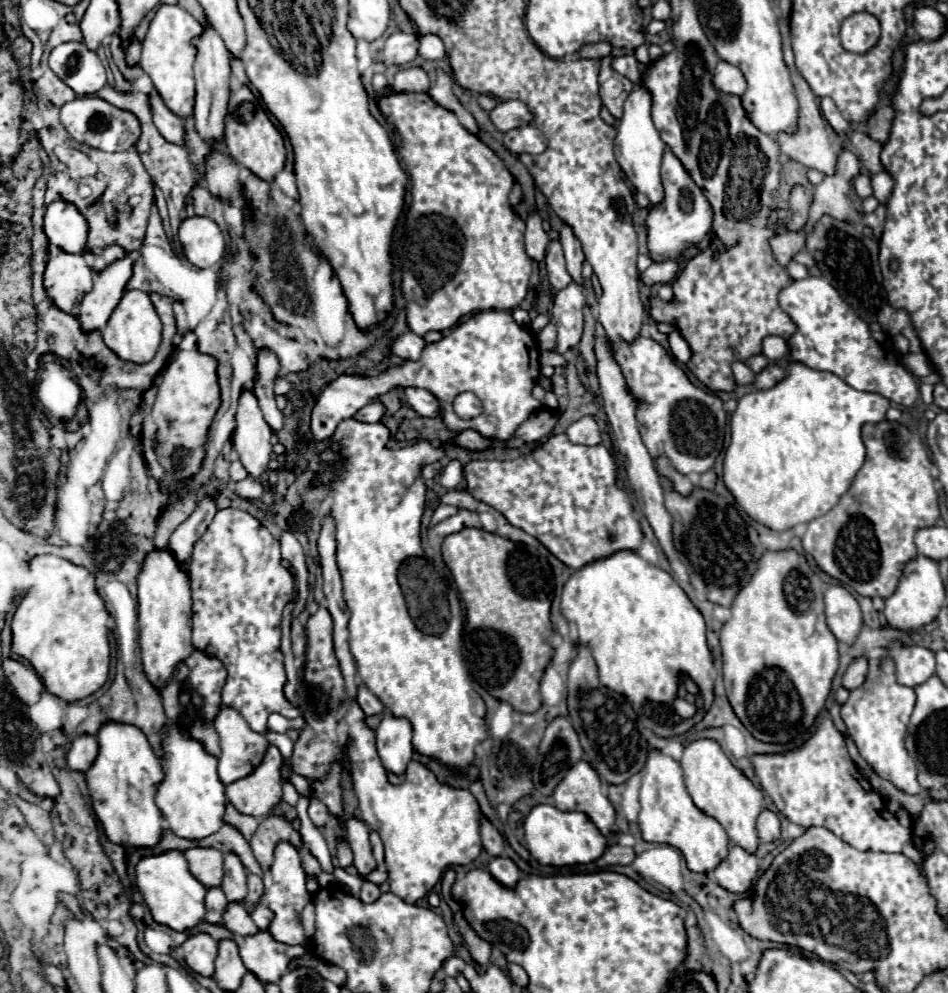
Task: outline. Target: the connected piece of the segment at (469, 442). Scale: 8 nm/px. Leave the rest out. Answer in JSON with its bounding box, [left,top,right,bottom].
[449,430,491,450]

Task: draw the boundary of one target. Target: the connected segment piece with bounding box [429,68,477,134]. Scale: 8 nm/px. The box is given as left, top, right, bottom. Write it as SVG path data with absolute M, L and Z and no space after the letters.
M437 68L437 80L435 80L435 84L431 86L429 96L431 96L439 106L451 110L451 112L459 118L459 122L461 122L469 132L475 134L475 132L477 132L475 118L473 118L473 116L463 108L463 104L455 98L455 94L453 94L453 90L451 90L451 84L453 84L453 78L451 78L443 68Z

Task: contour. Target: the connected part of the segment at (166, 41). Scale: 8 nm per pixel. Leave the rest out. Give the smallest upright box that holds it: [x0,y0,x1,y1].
[141,6,201,118]

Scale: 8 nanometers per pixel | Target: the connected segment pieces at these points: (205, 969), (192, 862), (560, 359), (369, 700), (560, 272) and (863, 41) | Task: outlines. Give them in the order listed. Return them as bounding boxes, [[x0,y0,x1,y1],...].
[[181,934,217,976],[185,848,223,888],[540,351,566,367],[357,688,385,716],[545,240,571,290],[841,12,879,52]]

